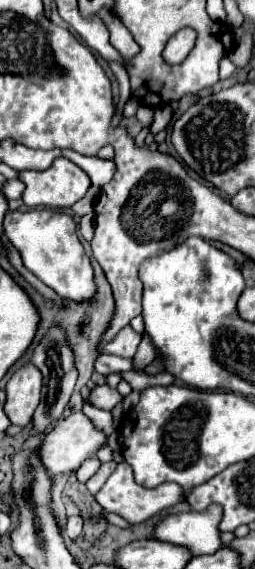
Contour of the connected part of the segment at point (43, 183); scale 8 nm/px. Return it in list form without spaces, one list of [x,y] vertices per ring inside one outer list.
[[[58,157],[44,171],[24,171],[20,179],[26,183],[22,201],[28,207],[68,209],[80,201],[90,187],[90,177],[64,157]]]

